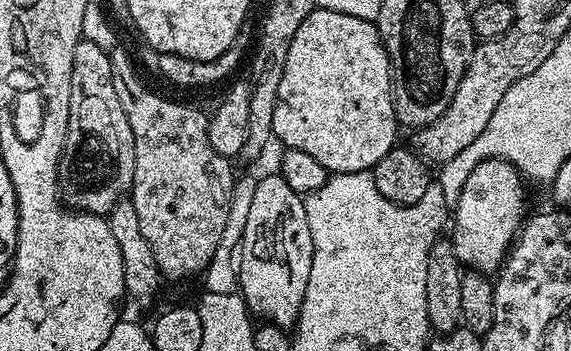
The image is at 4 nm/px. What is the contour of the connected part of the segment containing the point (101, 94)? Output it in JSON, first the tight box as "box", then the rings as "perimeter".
{"box":[58,38,134,217],"perimeter":[[[83,38],[72,54],[68,130],[64,138],[62,157],[58,159],[60,195],[71,209],[105,217],[115,208],[118,201],[133,189],[133,186],[134,143],[132,142],[132,126],[128,126],[128,114],[124,114],[124,106],[120,106],[120,98],[116,98],[110,53],[100,50],[100,46],[96,46],[96,42]]]}

